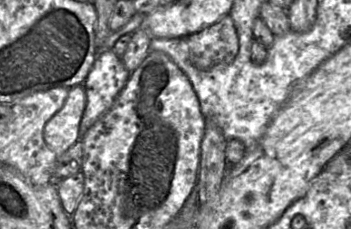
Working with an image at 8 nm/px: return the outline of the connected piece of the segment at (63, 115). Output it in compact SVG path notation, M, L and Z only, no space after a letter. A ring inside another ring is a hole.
M83 85L71 87L63 107L45 124L44 139L57 157L80 140L79 127L85 106Z

